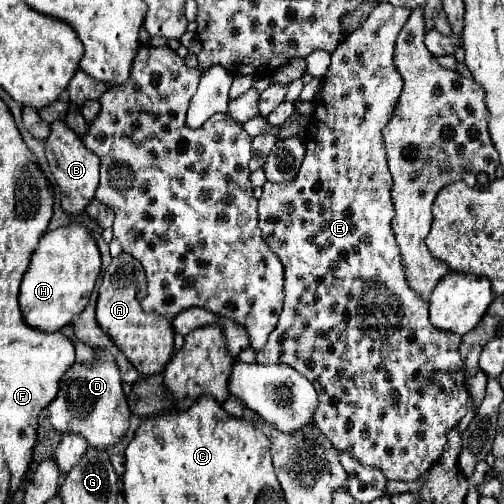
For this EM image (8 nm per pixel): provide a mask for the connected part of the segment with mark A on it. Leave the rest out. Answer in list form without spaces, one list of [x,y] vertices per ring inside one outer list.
[[[128,254],[112,258],[98,290],[96,322],[100,324],[104,334],[108,334],[112,342],[124,352],[124,356],[134,364],[134,368],[138,368],[140,374],[158,374],[166,368],[174,354],[174,328],[172,320],[156,314],[146,314],[140,308],[144,288],[146,276],[138,260]]]

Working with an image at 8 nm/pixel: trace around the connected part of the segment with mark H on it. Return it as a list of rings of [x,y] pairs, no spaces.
[[[70,224],[40,238],[40,246],[32,256],[30,268],[20,286],[20,310],[24,322],[44,332],[58,332],[80,314],[94,290],[100,274],[100,252],[90,230],[80,224]]]

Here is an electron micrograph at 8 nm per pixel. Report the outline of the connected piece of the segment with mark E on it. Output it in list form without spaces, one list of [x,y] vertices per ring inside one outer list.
[[[380,2],[376,6],[366,22],[354,30],[334,52],[332,52],[332,62],[330,68],[322,80],[322,90],[318,94],[316,110],[306,126],[306,156],[300,166],[298,176],[292,182],[286,184],[272,184],[266,182],[262,186],[262,196],[258,200],[258,212],[260,212],[260,230],[262,238],[270,246],[270,250],[280,258],[284,266],[284,308],[278,320],[278,326],[272,330],[272,336],[268,336],[266,346],[256,354],[258,362],[282,362],[292,366],[296,372],[302,376],[308,376],[308,380],[314,384],[318,392],[318,406],[314,410],[314,422],[316,426],[332,440],[332,444],[344,452],[350,452],[354,458],[358,458],[360,464],[364,466],[374,466],[380,468],[386,480],[402,480],[402,482],[412,482],[420,478],[422,474],[428,472],[428,468],[440,458],[440,452],[444,450],[446,444],[446,432],[458,424],[460,418],[466,414],[466,400],[468,400],[468,390],[466,390],[466,378],[464,378],[464,362],[460,358],[460,342],[462,338],[456,336],[454,332],[438,330],[430,324],[428,320],[428,304],[416,296],[408,288],[408,282],[404,280],[404,270],[400,268],[400,252],[396,248],[396,240],[392,236],[392,198],[390,198],[390,188],[392,188],[392,176],[388,172],[388,162],[384,156],[384,140],[380,136],[380,128],[388,124],[388,116],[392,116],[392,108],[396,108],[396,100],[400,98],[400,88],[402,80],[400,74],[396,74],[396,68],[392,64],[392,52],[394,52],[394,42],[396,36],[400,34],[402,26],[408,20],[408,10],[406,8],[392,8],[388,2]]]

